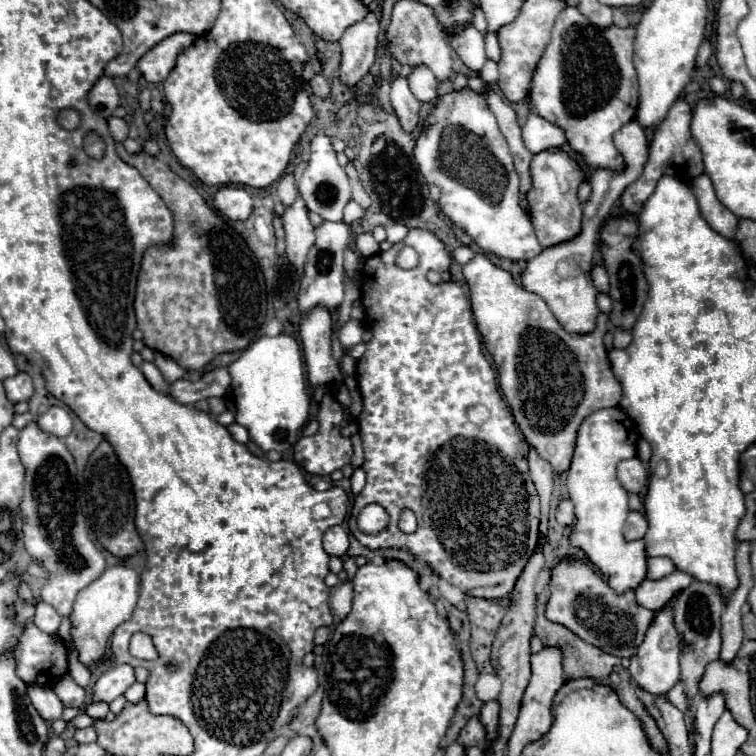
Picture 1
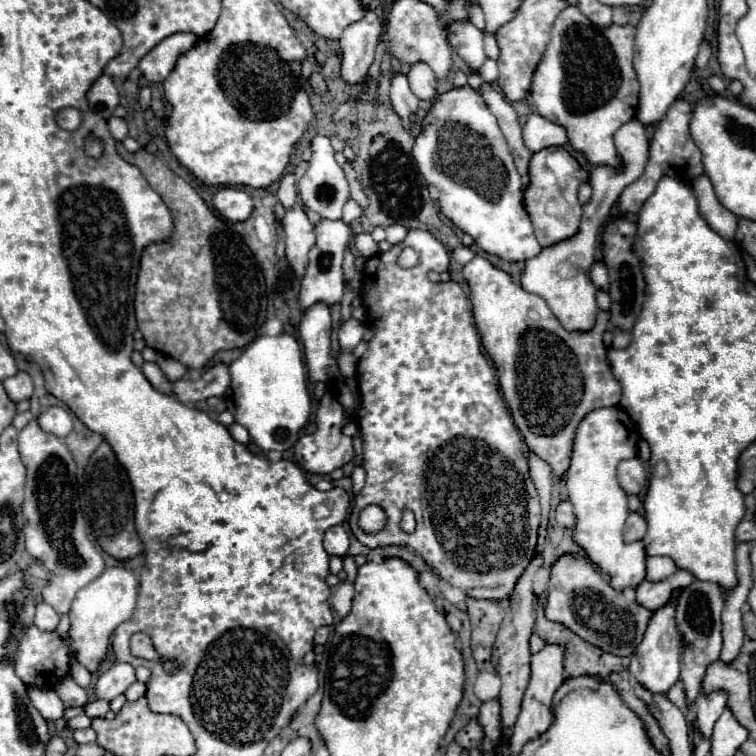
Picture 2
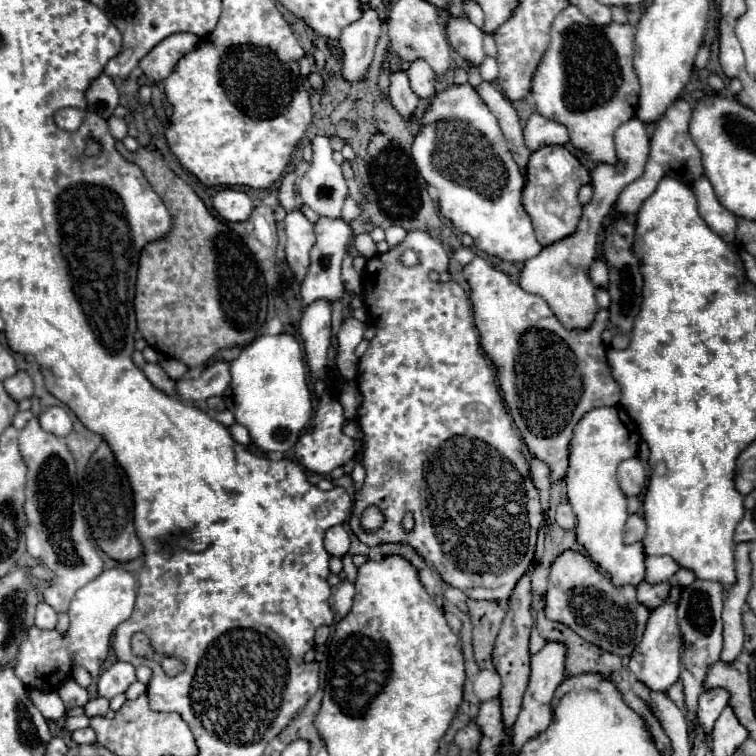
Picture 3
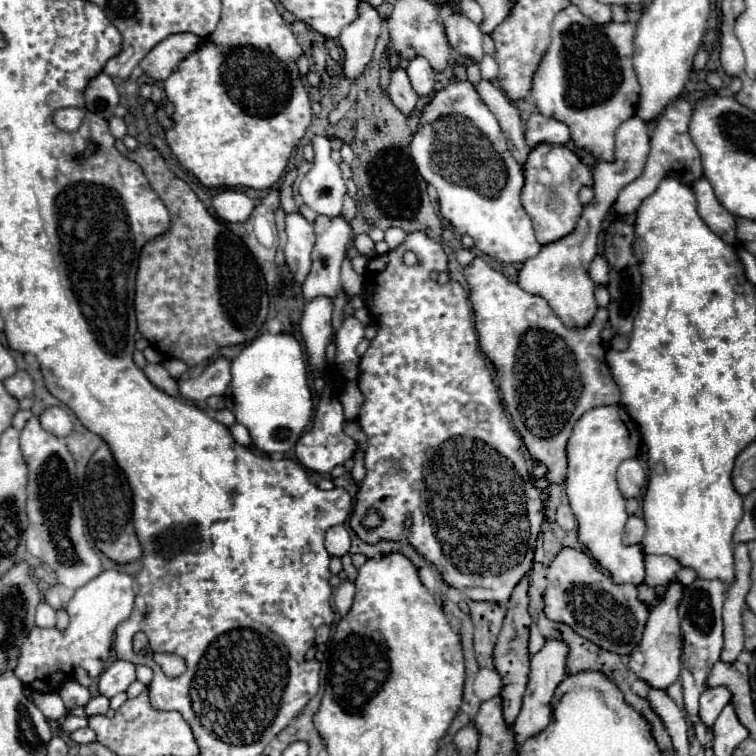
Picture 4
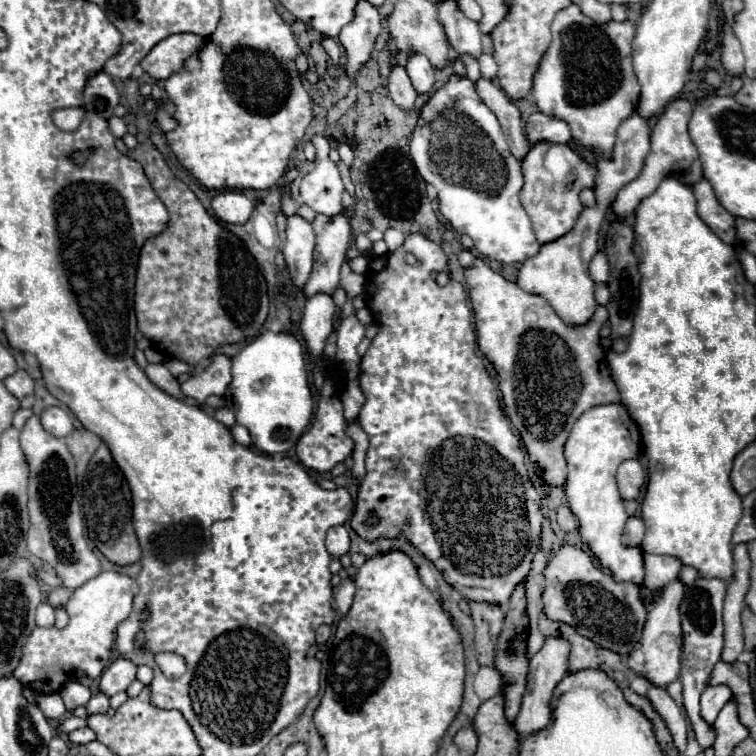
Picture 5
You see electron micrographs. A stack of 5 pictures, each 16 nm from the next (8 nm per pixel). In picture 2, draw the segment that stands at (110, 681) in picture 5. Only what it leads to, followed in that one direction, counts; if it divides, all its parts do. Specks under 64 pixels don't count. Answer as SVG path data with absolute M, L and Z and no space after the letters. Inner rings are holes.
M112 664L96 682L96 698L112 700L118 694L124 694L126 688L136 682L132 664Z

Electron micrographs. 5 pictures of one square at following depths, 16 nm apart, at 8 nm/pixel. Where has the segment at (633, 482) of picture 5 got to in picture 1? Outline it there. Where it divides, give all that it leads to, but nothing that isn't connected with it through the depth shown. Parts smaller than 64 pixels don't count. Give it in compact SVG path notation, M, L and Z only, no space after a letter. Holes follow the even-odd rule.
M638 458L622 460L618 464L618 482L620 482L620 486L626 492L638 494L646 486L646 482L648 482L648 476L646 476L646 470L644 470L642 462Z

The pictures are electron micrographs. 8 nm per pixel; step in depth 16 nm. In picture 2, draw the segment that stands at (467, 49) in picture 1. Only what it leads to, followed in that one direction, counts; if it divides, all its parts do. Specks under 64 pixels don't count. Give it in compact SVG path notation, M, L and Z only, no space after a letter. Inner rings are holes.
M472 22L456 24L456 28L448 32L448 42L470 68L480 68L486 58L482 38L484 34Z

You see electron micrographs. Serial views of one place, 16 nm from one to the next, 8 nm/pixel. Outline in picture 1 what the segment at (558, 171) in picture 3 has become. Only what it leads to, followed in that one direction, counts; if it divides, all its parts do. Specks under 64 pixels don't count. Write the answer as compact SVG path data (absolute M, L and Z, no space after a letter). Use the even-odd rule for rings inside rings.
M548 148L538 154L534 154L532 164L532 188L526 194L528 196L528 214L534 224L534 232L542 248L554 246L562 240L570 240L580 232L578 228L578 216L582 214L582 204L578 202L578 186L586 182L586 172L574 162L568 152L562 148Z

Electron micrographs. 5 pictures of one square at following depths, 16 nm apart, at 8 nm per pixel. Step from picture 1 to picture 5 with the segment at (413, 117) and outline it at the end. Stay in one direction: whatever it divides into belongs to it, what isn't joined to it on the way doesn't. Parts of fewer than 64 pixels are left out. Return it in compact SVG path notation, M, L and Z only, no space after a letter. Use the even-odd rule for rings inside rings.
M398 64L390 68L390 76L388 76L388 92L390 92L392 100L394 100L400 108L408 110L408 108L414 106L416 90L414 90L414 86L412 86L410 76L406 74L406 70L404 70L402 66L398 66Z

